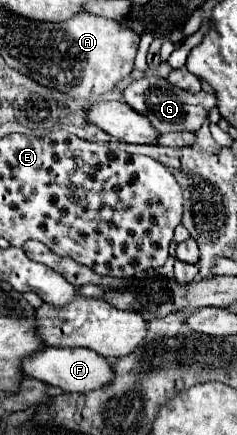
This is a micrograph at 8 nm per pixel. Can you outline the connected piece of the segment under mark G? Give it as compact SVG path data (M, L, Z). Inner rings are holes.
M147 73L143 79L133 81L125 91L125 103L131 105L137 113L145 115L151 125L159 131L159 133L171 133L171 131L199 131L203 121L207 119L209 111L213 107L217 107L217 97L213 93L187 93L183 89L171 89L171 85L167 83L167 79L155 75L155 73Z

